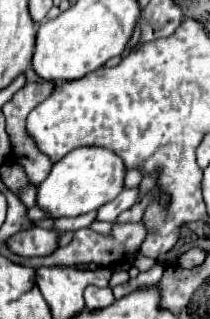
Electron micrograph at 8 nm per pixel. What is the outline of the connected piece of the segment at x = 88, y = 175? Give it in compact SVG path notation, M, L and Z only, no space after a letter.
M87 146L87 148L77 148L75 152L63 156L59 162L53 164L49 176L39 184L37 204L39 208L47 210L51 218L79 216L111 202L123 190L125 190L123 160L117 154L113 154L113 150L109 148Z

